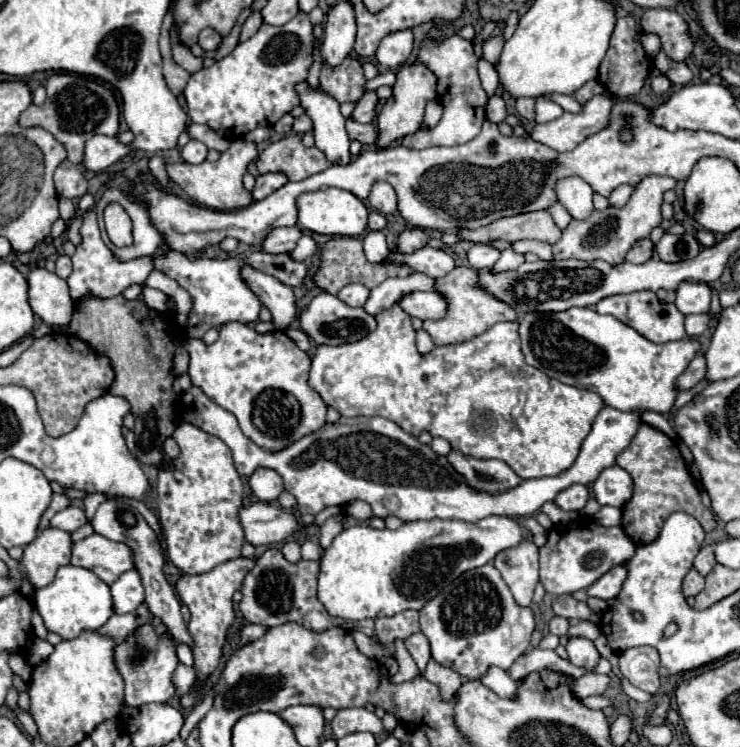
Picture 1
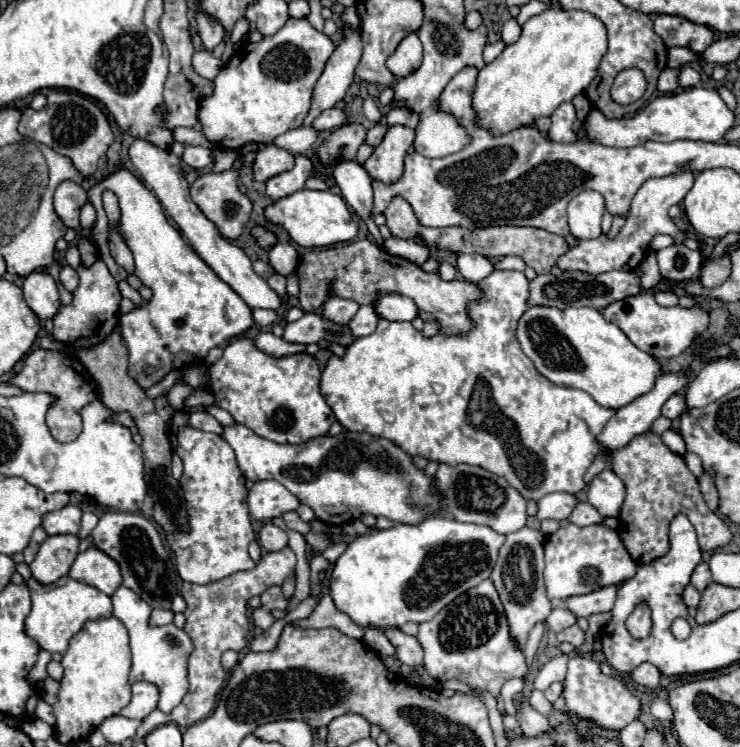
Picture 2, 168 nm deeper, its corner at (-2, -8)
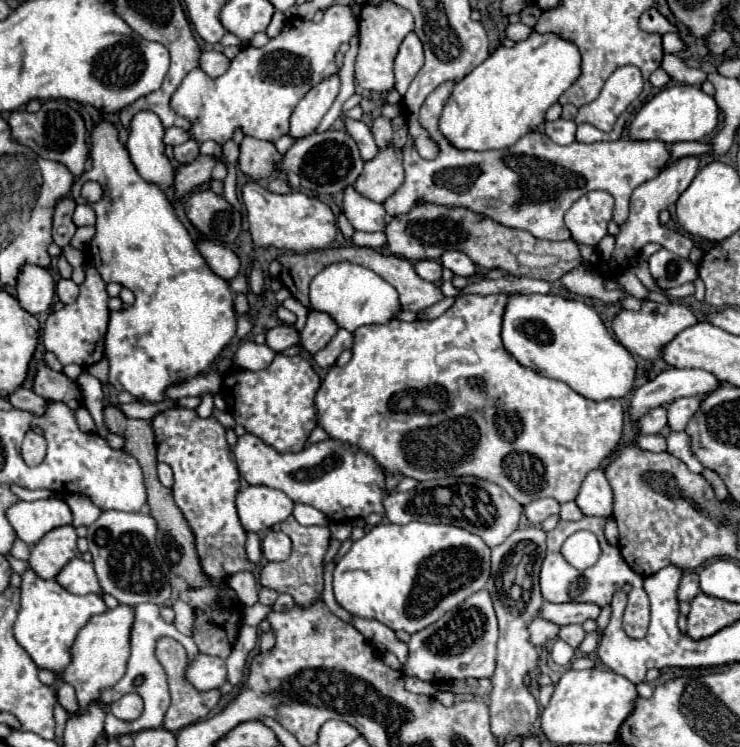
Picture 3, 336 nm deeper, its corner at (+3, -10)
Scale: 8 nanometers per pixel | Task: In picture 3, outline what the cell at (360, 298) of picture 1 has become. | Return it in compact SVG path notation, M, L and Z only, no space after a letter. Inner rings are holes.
M309 310L307 324L301 330L301 346L315 354L319 348L323 348L323 344L327 344L327 340L331 340L331 336L335 336L337 330L337 322L327 312Z

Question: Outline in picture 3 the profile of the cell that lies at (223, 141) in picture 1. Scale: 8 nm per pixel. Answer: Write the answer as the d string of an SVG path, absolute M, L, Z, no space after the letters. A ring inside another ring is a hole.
M167 128L165 130L165 136L163 136L163 142L169 144L169 146L177 146L177 144L183 144L191 138L191 134L187 130L181 130L181 128Z

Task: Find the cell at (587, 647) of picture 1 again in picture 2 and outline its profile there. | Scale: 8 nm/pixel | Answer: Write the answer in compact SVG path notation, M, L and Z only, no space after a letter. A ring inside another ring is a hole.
M570 658L562 696L566 700L568 714L574 714L586 722L594 722L604 730L622 730L642 712L640 698L622 682L622 678L604 676L598 662L592 658Z

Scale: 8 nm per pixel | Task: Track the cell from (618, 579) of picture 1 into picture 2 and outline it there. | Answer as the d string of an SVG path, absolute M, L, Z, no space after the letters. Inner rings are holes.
M606 586L602 590L584 594L584 596L572 596L564 600L564 606L576 614L576 618L588 618L598 612L610 612L616 600L616 586Z

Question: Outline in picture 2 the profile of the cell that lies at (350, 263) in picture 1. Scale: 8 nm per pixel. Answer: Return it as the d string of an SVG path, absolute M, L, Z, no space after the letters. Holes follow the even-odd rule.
M358 240L340 244L334 248L312 250L300 256L298 268L300 282L300 306L304 312L318 312L324 300L328 298L328 288L334 282L336 290L340 290L340 298L356 300L358 304L374 302L378 294L398 292L412 298L418 306L418 316L422 320L436 318L446 334L464 334L470 330L472 322L468 318L468 302L480 298L480 290L474 282L468 280L452 280L444 282L438 274L428 274L420 266L410 260L388 254L382 246L370 240Z

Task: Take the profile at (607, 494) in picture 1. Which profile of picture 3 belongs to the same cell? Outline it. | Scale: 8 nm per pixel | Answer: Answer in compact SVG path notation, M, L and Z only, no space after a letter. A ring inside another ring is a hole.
M597 468L585 476L575 502L585 516L607 518L613 514L613 490L603 470Z

